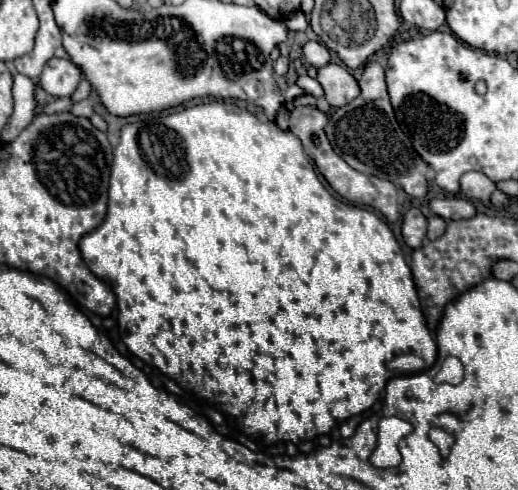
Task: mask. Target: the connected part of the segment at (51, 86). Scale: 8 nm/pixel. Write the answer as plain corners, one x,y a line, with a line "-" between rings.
51,58
39,76
39,86
47,94
61,98
61,96
71,96
79,80
81,80
81,70
75,64
71,64
69,60

